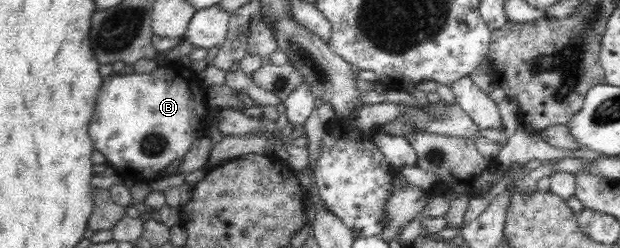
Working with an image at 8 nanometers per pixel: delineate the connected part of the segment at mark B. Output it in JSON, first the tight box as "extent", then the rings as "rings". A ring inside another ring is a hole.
{"extent":[89,61,208,182],"rings":[[[161,61],[152,73],[103,76],[89,126],[93,146],[104,154],[111,171],[126,179],[148,182],[159,178],[204,136],[203,118],[208,114],[205,93],[191,69],[182,68],[182,62],[177,61]]]}

